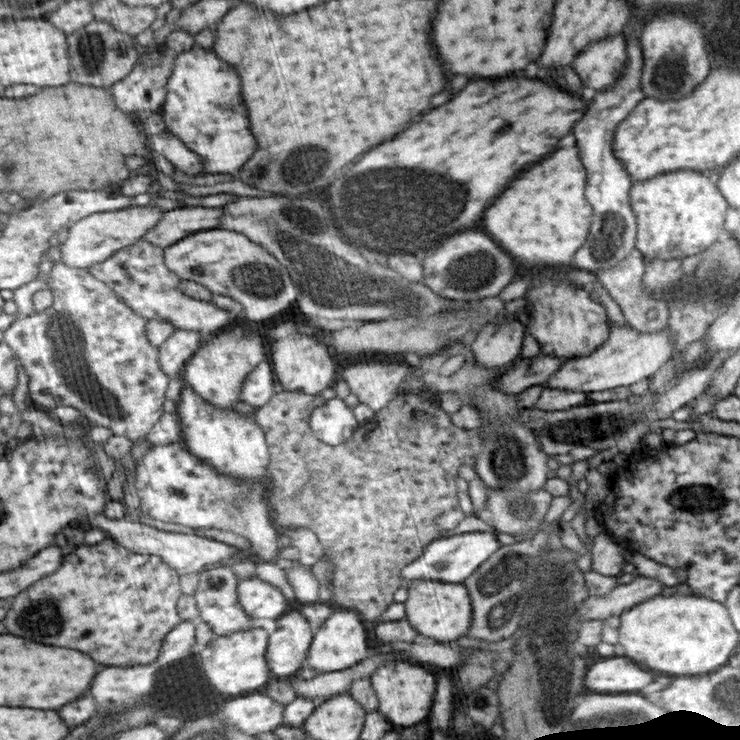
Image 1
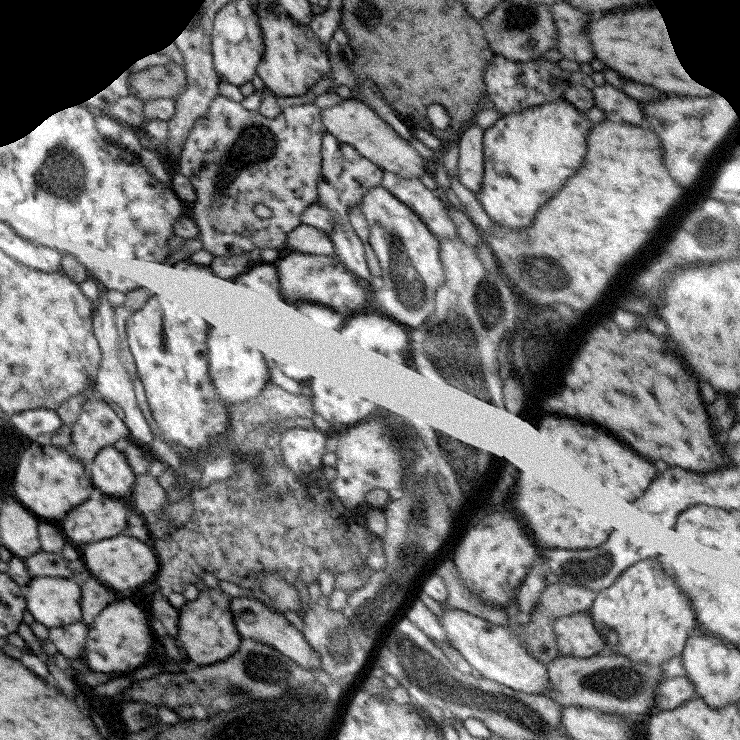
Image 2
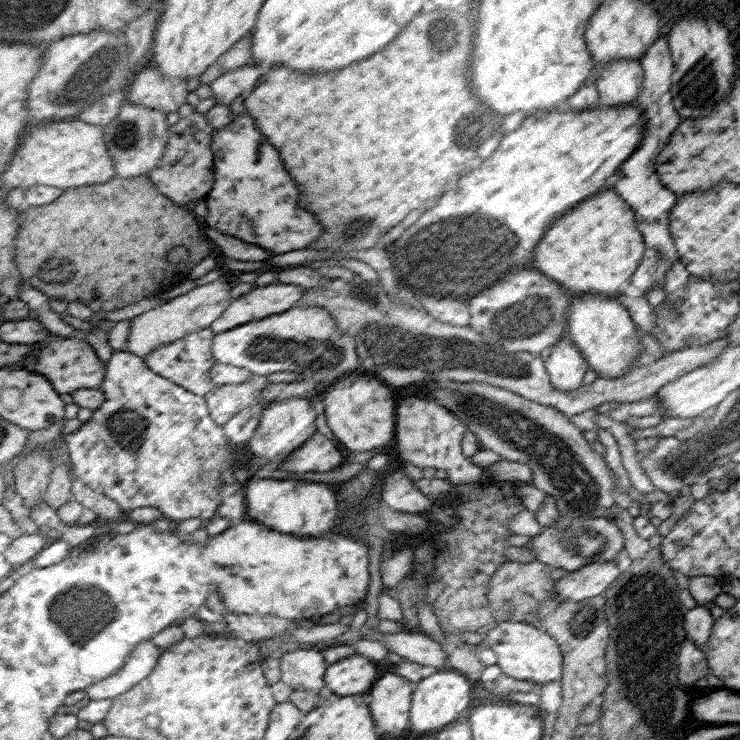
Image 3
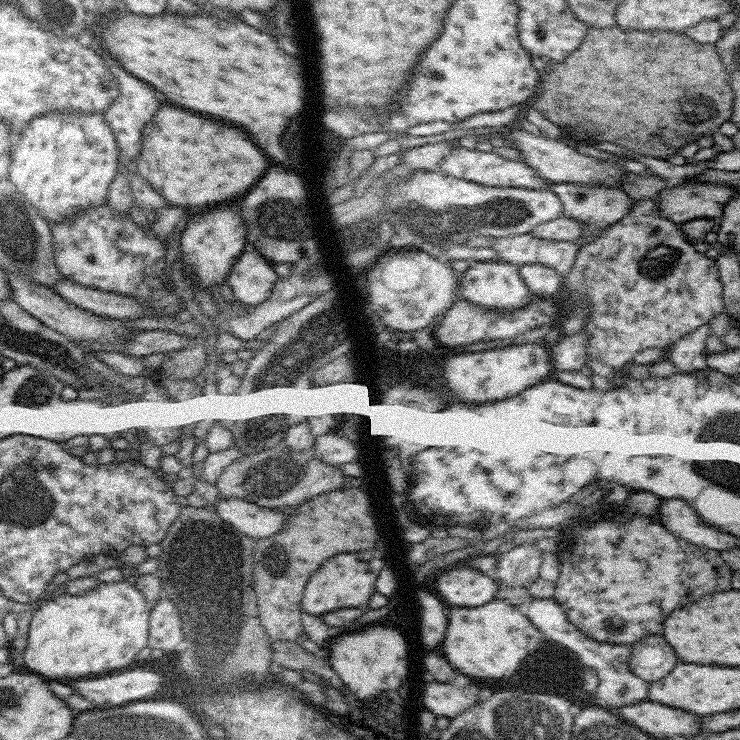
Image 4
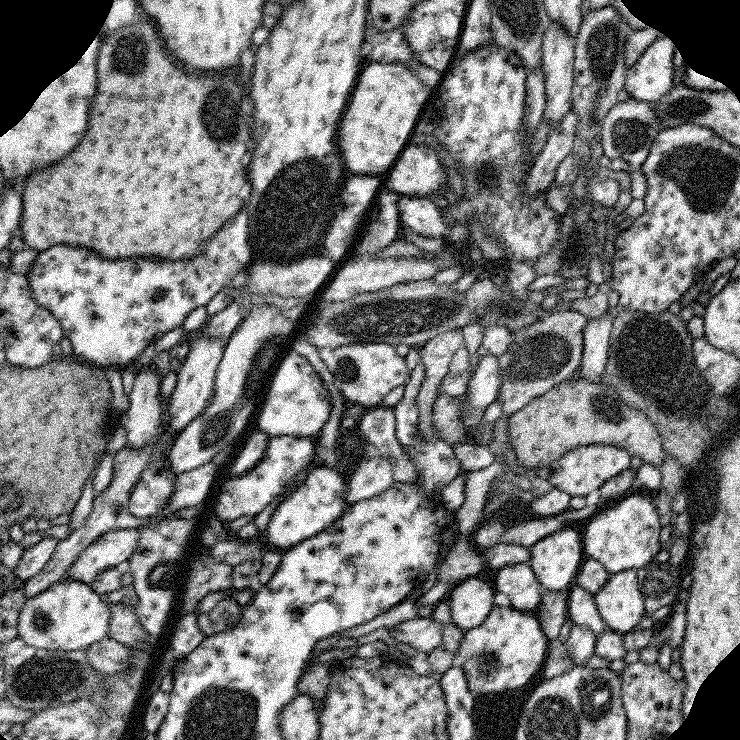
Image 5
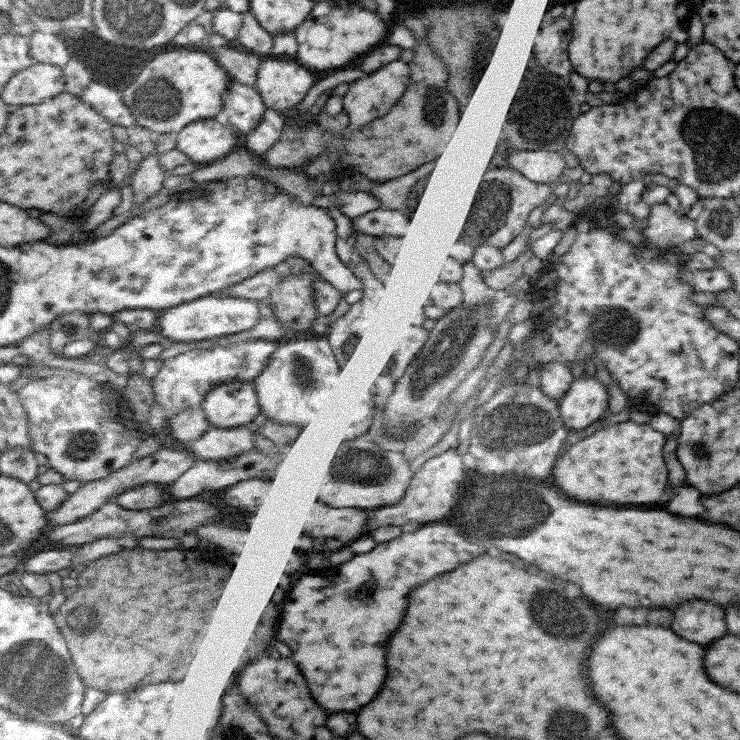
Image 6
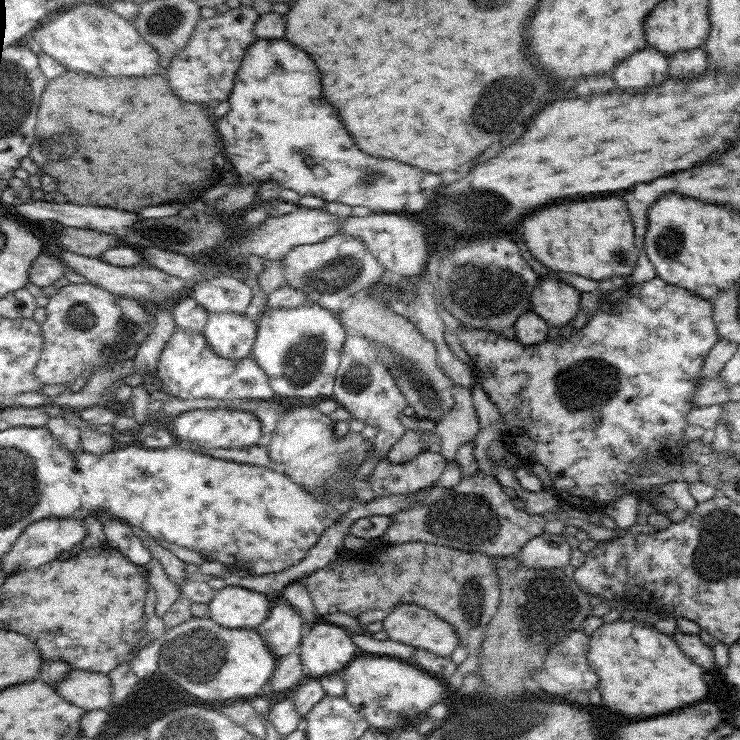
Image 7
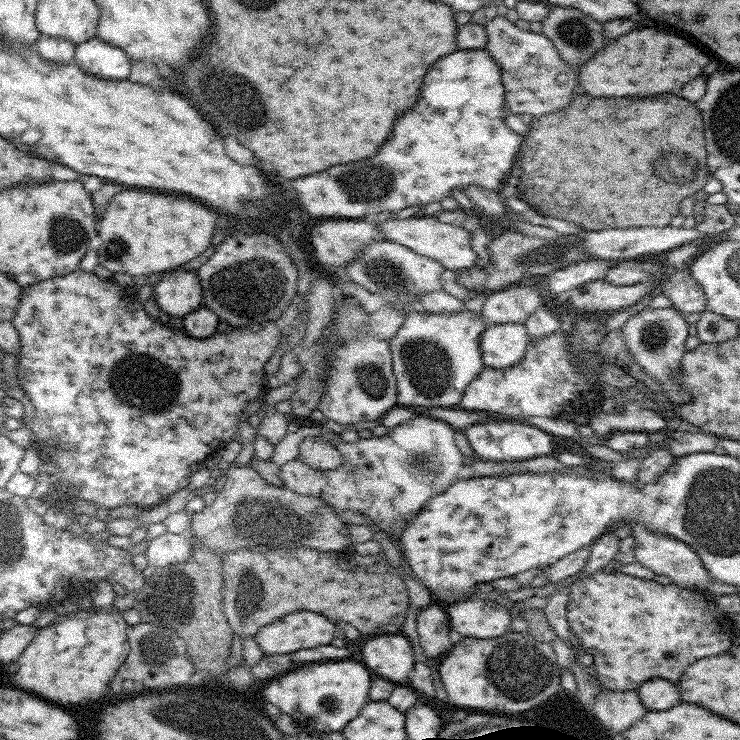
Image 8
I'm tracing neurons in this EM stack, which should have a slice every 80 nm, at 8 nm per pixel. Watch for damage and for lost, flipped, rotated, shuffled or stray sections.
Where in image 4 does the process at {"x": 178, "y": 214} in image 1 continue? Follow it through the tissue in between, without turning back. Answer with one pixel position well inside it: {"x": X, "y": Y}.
{"x": 487, "y": 169}

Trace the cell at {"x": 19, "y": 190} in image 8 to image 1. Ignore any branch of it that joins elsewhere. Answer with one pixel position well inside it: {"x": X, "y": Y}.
{"x": 679, "y": 213}

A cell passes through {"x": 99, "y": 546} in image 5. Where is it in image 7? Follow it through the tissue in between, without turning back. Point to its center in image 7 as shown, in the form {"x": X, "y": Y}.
{"x": 143, "y": 282}

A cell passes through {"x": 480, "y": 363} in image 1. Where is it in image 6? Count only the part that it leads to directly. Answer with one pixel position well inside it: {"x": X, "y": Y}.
{"x": 555, "y": 379}

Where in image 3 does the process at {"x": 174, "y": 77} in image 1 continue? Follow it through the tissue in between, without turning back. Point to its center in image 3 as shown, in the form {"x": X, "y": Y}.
{"x": 254, "y": 198}

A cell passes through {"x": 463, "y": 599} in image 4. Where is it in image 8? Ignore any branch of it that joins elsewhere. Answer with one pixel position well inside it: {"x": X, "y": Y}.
{"x": 486, "y": 619}

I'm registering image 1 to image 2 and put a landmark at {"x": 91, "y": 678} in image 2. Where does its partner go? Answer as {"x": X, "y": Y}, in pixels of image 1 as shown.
{"x": 421, "y": 728}

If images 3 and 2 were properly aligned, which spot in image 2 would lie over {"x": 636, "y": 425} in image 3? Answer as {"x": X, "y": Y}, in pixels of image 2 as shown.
{"x": 432, "y": 612}

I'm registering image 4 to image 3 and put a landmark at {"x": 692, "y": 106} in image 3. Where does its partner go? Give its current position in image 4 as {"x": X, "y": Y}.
{"x": 66, "y": 34}

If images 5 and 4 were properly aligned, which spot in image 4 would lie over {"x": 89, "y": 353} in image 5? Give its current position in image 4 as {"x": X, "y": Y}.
{"x": 525, "y": 78}

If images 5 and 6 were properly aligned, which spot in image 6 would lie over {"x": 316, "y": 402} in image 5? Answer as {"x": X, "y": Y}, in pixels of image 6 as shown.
{"x": 314, "y": 358}

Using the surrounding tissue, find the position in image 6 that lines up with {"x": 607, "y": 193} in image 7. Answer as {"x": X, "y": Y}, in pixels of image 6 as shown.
{"x": 645, "y": 509}

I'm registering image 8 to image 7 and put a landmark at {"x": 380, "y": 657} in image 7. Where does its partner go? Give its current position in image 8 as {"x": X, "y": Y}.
{"x": 334, "y": 664}

